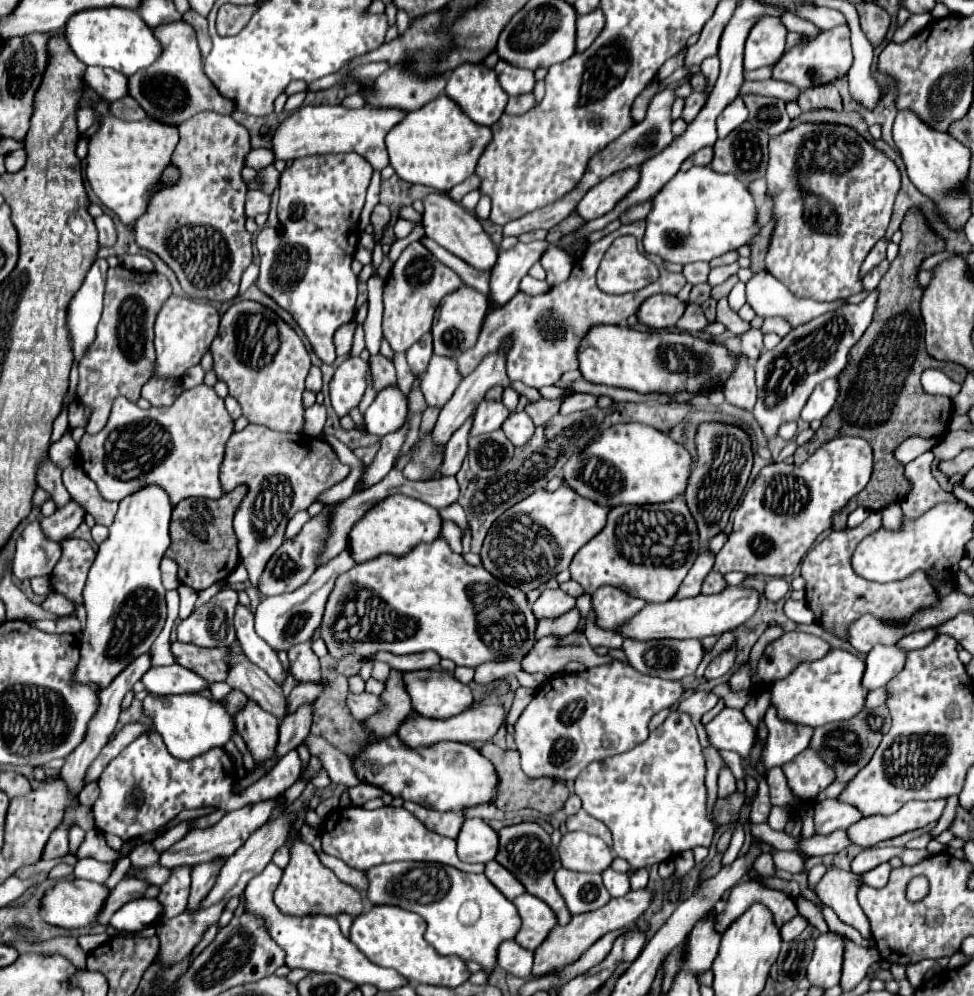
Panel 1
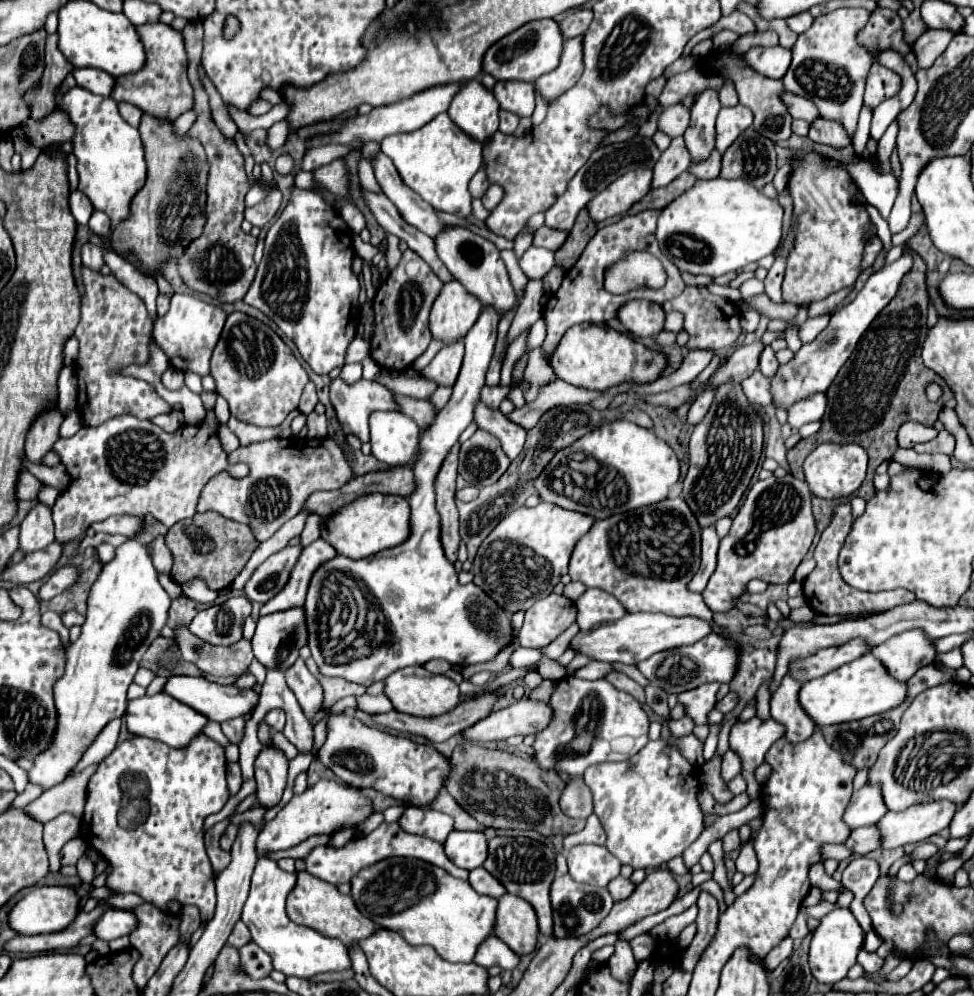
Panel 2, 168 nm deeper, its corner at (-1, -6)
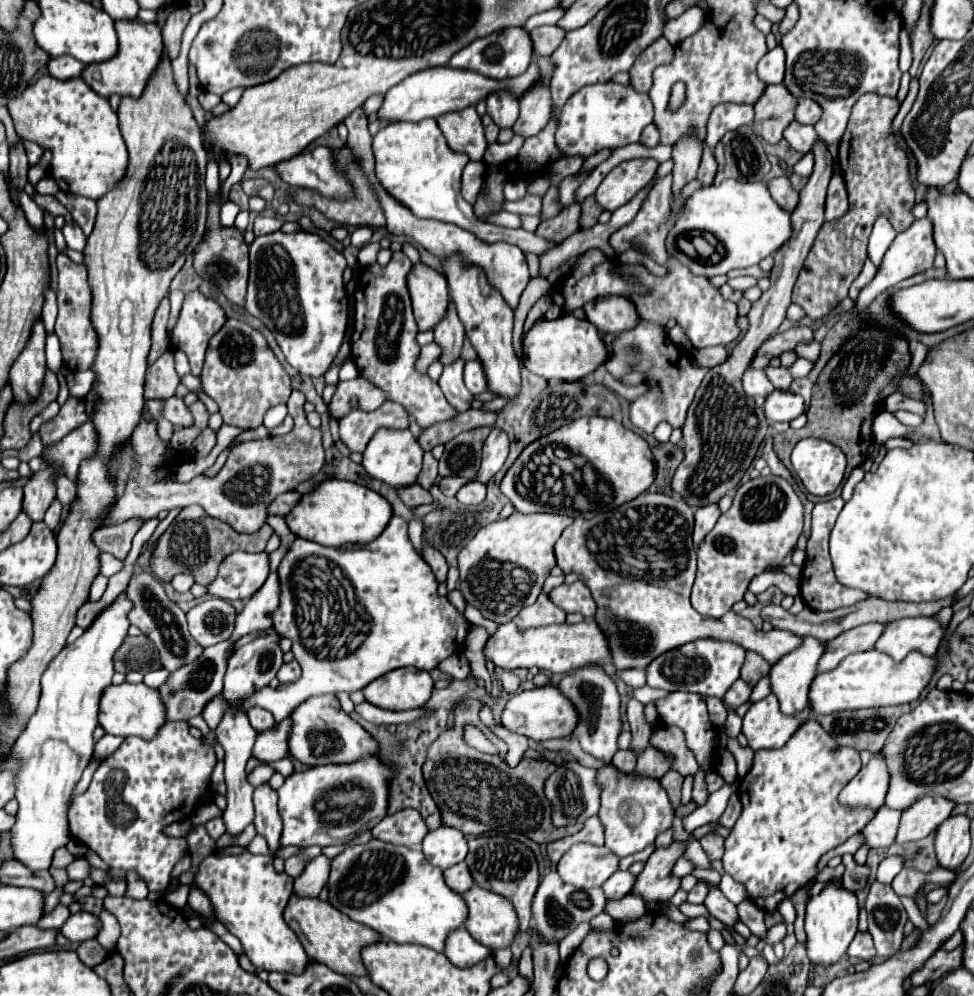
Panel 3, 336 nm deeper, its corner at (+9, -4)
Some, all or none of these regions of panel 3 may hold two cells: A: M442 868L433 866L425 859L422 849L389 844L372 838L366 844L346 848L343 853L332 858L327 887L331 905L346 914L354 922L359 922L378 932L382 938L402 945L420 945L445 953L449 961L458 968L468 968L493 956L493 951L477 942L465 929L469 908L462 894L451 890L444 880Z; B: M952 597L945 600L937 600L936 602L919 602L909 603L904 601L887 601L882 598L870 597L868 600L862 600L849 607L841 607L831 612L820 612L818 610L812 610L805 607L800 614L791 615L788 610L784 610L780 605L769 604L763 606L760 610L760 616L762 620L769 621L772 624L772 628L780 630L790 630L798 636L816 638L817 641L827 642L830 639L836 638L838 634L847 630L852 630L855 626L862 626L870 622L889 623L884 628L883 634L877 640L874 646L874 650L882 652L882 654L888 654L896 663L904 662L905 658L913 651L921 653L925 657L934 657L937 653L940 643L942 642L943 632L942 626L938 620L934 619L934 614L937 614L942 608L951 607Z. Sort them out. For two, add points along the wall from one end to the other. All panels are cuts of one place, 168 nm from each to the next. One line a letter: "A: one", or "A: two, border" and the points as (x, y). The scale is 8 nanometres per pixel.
A: two, border (463, 927), (457, 928), (447, 938), (444, 952)
B: two, border (932, 617), (927, 615), (904, 616), (889, 623)

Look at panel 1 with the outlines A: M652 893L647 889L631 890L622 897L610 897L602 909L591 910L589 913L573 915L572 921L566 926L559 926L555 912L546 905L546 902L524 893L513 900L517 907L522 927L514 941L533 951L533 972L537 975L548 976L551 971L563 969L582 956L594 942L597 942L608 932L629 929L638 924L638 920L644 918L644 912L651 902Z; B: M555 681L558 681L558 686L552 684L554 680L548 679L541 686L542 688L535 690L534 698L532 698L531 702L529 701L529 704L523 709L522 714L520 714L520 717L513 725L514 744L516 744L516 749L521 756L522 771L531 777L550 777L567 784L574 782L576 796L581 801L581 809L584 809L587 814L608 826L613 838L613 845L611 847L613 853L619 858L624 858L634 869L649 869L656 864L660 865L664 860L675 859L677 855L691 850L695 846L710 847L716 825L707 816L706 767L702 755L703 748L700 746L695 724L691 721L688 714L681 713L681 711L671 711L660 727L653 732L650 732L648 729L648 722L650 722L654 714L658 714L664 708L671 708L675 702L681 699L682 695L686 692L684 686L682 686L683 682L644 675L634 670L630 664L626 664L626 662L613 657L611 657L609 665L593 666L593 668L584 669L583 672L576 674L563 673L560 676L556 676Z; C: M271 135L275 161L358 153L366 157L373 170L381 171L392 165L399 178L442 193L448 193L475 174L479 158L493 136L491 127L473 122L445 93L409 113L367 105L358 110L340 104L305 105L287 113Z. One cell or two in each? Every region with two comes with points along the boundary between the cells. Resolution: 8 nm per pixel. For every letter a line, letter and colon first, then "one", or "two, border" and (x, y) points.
A: two, border (557, 925), (549, 932), (535, 951)
B: two, border (649, 731), (643, 741), (629, 750), (592, 761), (574, 781)
C: two, border (406, 113), (384, 138), (384, 145), (390, 164)

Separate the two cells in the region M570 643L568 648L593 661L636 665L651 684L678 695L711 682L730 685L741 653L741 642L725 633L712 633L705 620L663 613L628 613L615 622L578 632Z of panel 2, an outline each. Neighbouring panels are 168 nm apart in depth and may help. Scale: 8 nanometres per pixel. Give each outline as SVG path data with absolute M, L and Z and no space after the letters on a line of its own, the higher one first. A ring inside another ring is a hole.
M628 613L623 616L623 618L610 623L600 624L598 627L591 628L591 631L578 632L571 640L568 648L572 648L577 652L576 654L584 654L589 656L591 660L597 660L599 662L609 663L611 665L624 664L624 665L637 665L643 660L657 654L658 652L664 650L675 649L681 645L694 644L698 640L702 640L704 636L710 635L712 633L711 625L705 620L701 620L692 616L685 617L674 617L668 616L663 613Z
M710 633L694 644L681 645L664 650L639 662L636 667L651 684L661 687L668 694L681 694L702 684L717 682L730 685L739 666L741 642L725 633Z

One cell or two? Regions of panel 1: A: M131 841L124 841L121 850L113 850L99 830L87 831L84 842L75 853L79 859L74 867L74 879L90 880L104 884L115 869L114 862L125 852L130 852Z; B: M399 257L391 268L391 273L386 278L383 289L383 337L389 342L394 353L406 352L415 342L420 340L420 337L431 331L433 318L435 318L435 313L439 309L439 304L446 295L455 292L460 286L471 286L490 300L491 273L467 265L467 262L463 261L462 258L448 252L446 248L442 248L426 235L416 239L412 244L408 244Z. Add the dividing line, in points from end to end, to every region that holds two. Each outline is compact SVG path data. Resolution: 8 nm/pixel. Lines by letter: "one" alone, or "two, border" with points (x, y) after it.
A: two, border (79, 859), (93, 857), (102, 861), (113, 862)
B: two, border (420, 239), (421, 243), (437, 259), (447, 265), (464, 284)

